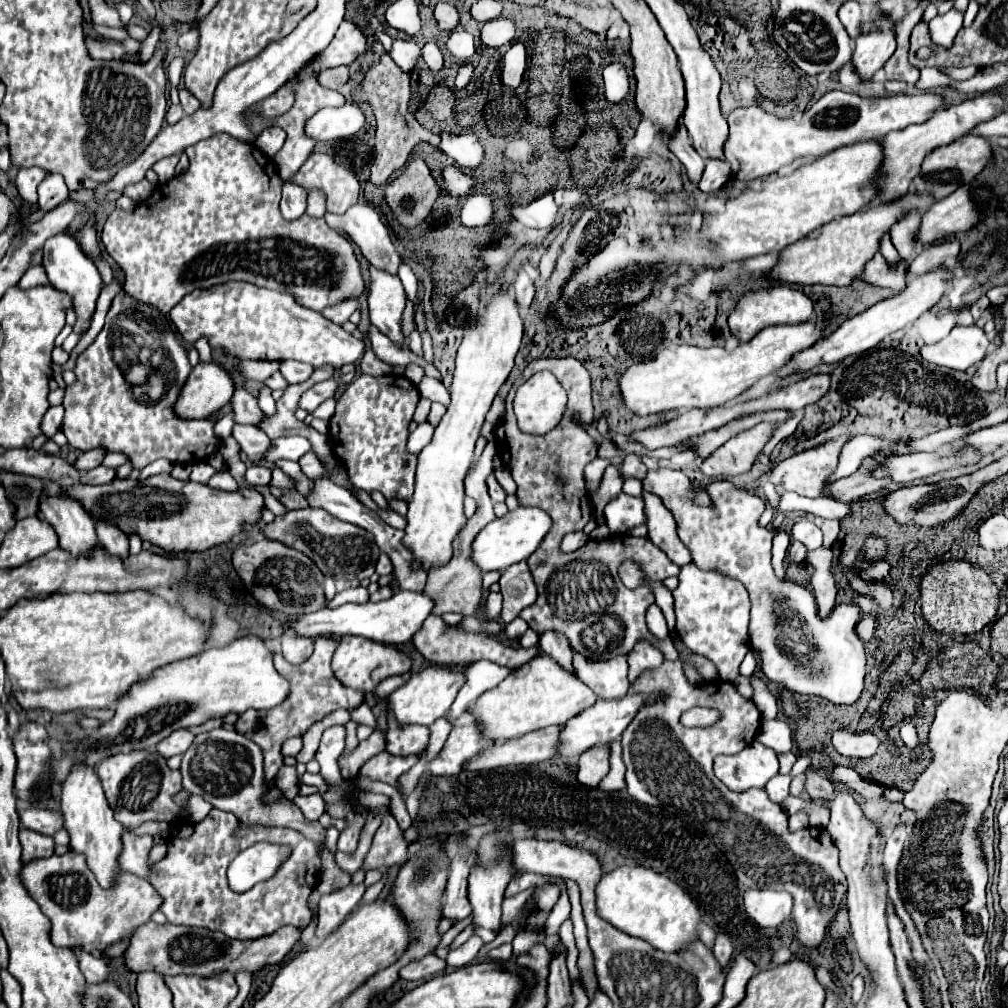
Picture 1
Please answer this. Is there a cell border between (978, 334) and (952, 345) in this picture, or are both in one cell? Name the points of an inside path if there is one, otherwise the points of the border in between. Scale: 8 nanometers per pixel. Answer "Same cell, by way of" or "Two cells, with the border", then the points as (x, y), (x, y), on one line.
Same cell, by way of (965, 347)

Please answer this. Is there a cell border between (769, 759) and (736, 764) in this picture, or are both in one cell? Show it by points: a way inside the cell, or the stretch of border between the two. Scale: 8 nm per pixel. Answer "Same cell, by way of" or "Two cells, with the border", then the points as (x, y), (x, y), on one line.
Same cell, by way of (756, 756)

